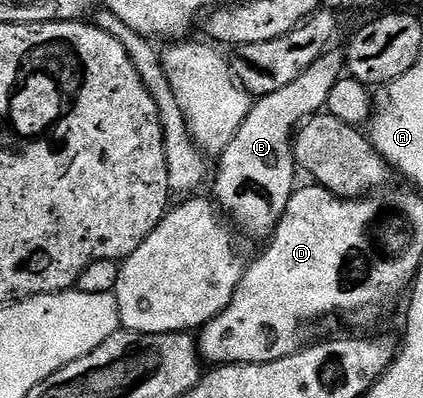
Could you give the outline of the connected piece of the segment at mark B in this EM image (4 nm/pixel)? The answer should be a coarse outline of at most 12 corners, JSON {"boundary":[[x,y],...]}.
{"boundary":[[328,50],[252,103],[217,158],[226,219],[263,242],[297,187],[299,125],[345,76]]}

